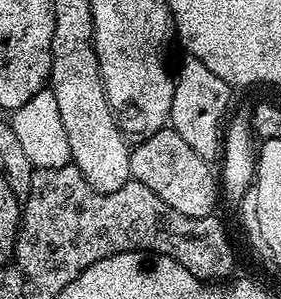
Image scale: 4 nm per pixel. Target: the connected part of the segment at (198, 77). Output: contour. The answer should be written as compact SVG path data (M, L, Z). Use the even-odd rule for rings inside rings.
M185 56L182 59L181 67L175 70L168 125L175 132L179 132L179 136L183 136L183 141L197 155L203 156L203 160L213 164L222 157L223 123L231 106L231 102L229 104L231 87L228 82L219 80L219 76L215 76L215 72L211 72L211 68L203 64L203 60L192 56Z

